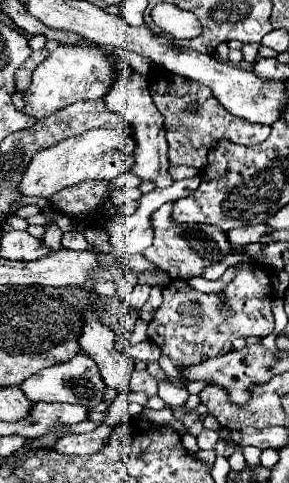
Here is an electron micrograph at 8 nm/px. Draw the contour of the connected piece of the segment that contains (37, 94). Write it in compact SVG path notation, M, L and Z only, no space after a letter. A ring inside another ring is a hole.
M59 45L43 63L39 63L33 71L31 85L23 95L25 107L23 113L35 119L45 119L55 111L83 101L83 99L101 99L109 85L115 81L115 65L109 61L105 47L65 47Z

